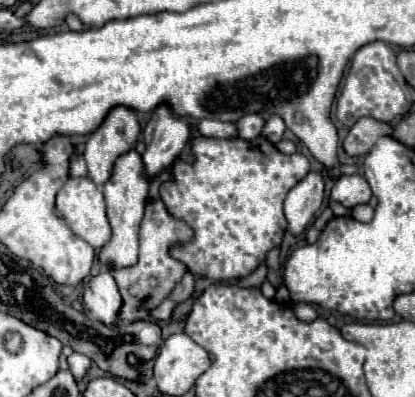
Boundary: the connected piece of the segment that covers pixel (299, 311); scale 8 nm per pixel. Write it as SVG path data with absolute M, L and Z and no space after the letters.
M292 304L294 308L294 314L296 314L296 318L298 320L302 320L302 322L312 322L312 320L316 320L318 318L318 312L316 312L316 308L314 306L310 306L310 304Z

